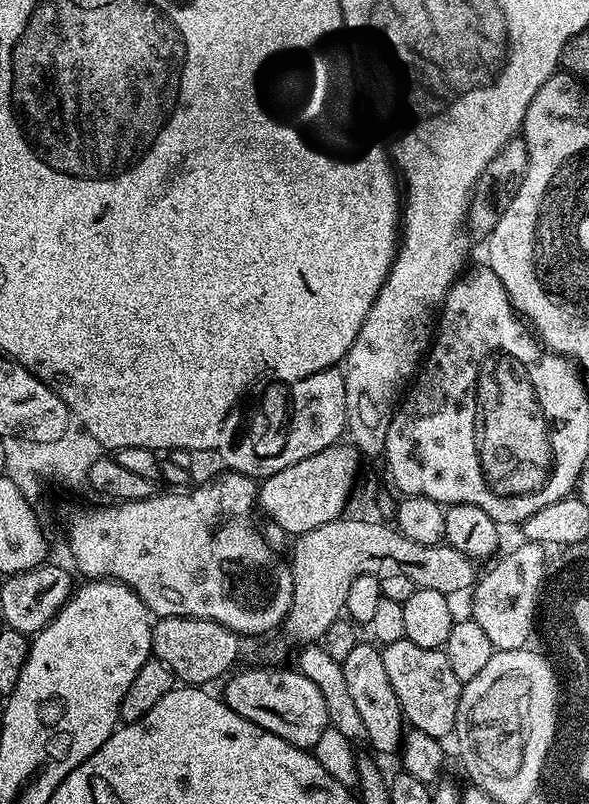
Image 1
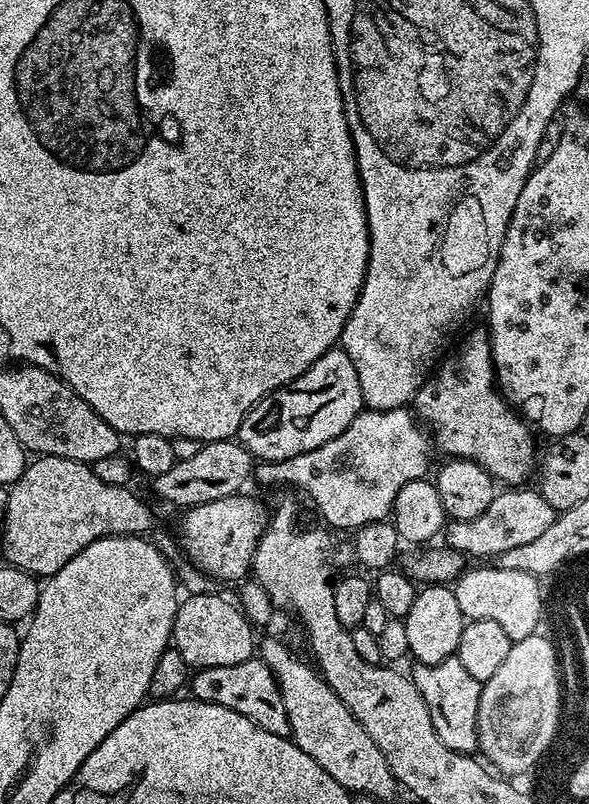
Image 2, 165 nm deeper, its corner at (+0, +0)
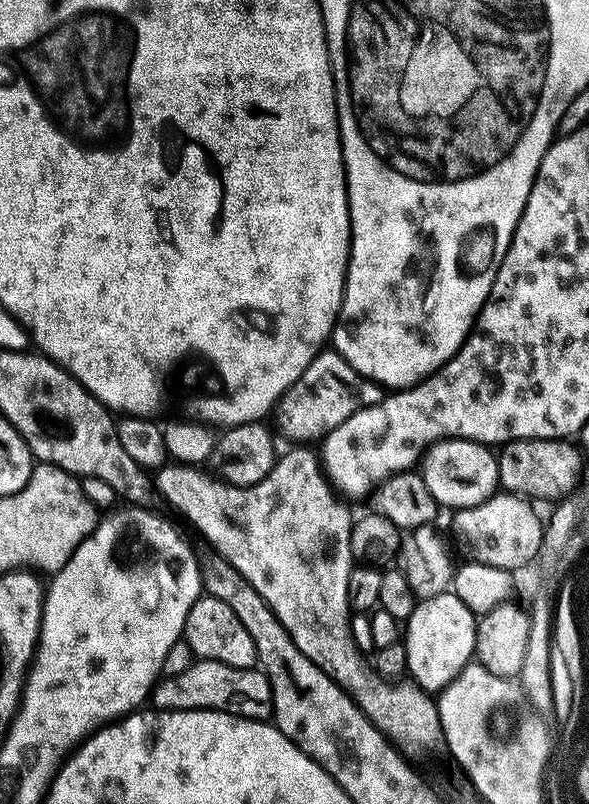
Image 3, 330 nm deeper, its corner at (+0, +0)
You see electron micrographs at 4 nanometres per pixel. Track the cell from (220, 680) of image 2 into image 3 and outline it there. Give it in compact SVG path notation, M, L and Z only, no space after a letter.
M196 658L190 670L163 677L153 689L150 702L159 711L189 712L206 708L247 720L267 721L272 716L272 687L267 672L259 667L235 668L222 662Z

